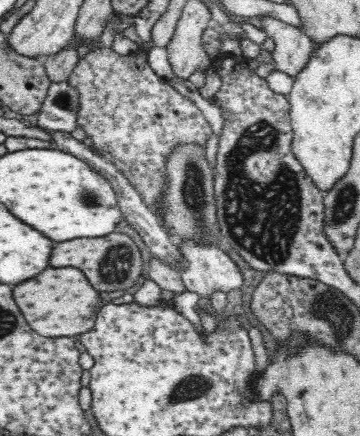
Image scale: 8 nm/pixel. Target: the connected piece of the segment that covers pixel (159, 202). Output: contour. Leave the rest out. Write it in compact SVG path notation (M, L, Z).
M151 33L149 43L142 43L136 53L122 56L115 53L114 49L98 49L89 52L75 64L70 76L66 79L70 87L76 89L79 95L79 105L75 109L76 127L85 131L86 137L91 139L92 150L105 161L112 163L117 171L129 180L129 183L143 198L145 205L165 227L163 197L169 189L165 163L175 151L175 147L196 145L196 147L205 149L207 141L213 135L213 129L196 104L179 92L173 84L169 84L165 78L161 78L149 64L149 53L153 49L153 33Z

